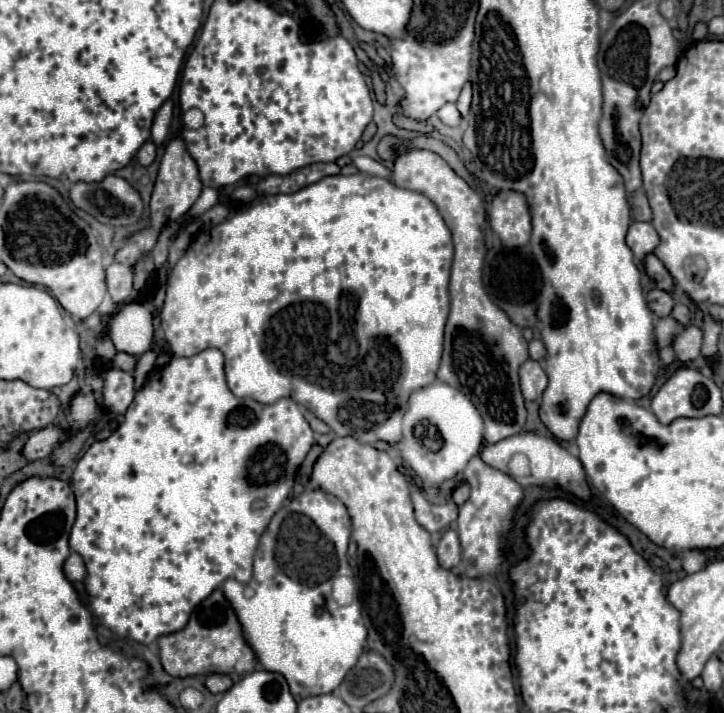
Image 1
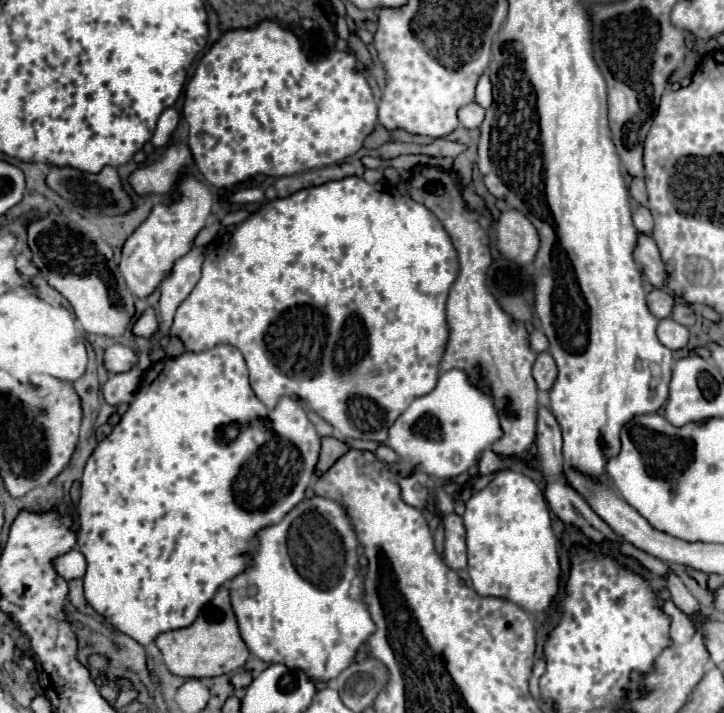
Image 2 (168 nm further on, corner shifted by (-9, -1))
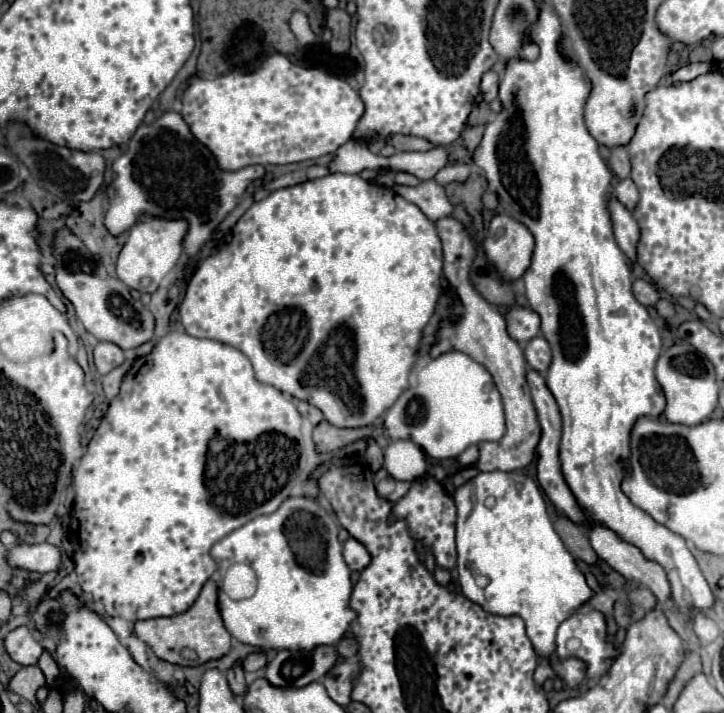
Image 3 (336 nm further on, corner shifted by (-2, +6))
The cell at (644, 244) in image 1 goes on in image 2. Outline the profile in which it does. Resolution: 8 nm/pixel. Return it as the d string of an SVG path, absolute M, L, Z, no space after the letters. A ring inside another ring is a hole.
M636 205L632 219L634 219L634 227L636 227L640 233L648 233L648 235L652 233L654 221L652 221L652 213L648 211L648 207L640 207L640 205Z

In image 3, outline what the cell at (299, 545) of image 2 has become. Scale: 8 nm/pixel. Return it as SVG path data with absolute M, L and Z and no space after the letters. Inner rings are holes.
M297 496L285 500L281 508L273 514L263 514L241 528L227 534L223 540L211 548L211 556L219 562L219 572L223 574L231 564L245 562L249 564L259 580L257 592L245 600L231 600L225 594L219 594L219 608L225 622L225 628L233 638L243 644L261 648L261 650L303 650L311 652L317 646L333 646L349 630L351 622L357 618L357 612L349 606L351 598L351 570L343 560L343 544L339 542L339 524L325 506L311 496Z

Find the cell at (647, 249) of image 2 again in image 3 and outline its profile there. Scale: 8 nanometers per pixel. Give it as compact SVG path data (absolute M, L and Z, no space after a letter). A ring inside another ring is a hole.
M615 198L609 200L609 210L611 210L611 220L613 220L613 232L619 248L627 254L631 262L637 260L637 244L641 238L641 230L633 214L623 206L617 204Z

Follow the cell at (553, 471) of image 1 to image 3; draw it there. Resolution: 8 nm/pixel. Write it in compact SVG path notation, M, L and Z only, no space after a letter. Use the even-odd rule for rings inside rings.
M469 446L469 448L457 458L457 462L463 464L463 466L473 466L473 464L477 464L477 460L479 460L479 448L477 448L477 446Z

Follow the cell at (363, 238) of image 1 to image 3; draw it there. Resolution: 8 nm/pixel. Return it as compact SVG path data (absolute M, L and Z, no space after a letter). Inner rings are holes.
M333 172L317 180L275 190L267 198L253 202L231 232L223 236L217 252L197 264L193 276L187 280L185 296L179 304L179 320L189 336L211 338L241 350L251 360L255 378L259 382L271 384L299 400L303 400L303 390L309 390L307 402L319 408L329 424L339 428L363 428L377 424L381 416L397 402L397 396L409 388L409 374L417 362L423 330L429 326L439 304L441 270L443 250L439 234L435 224L415 204L407 202L391 188L381 186L375 180L363 180L359 174Z

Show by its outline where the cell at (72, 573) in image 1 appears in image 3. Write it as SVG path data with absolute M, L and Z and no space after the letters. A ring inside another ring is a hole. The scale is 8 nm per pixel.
M15 544L7 556L11 566L35 570L35 572L57 572L63 562L63 550L53 544Z

